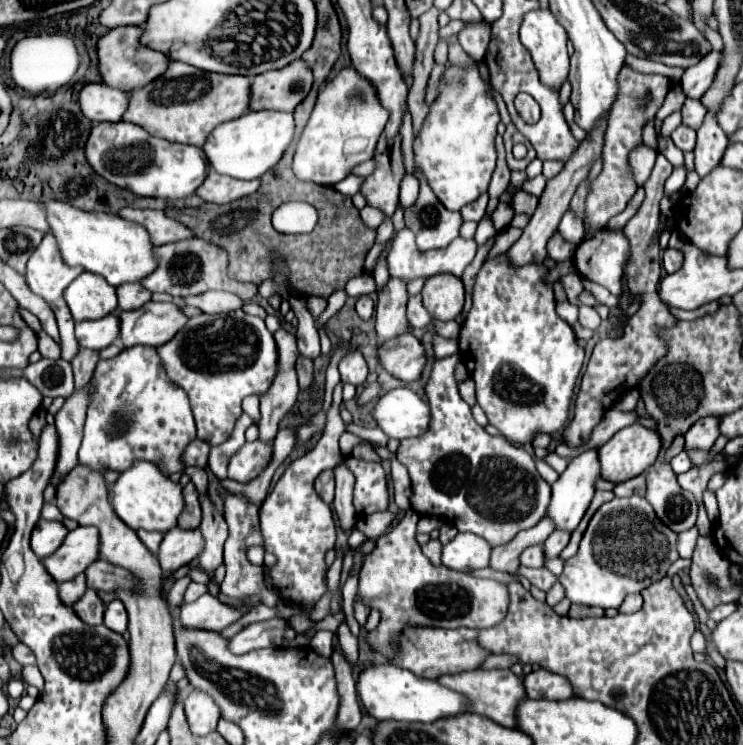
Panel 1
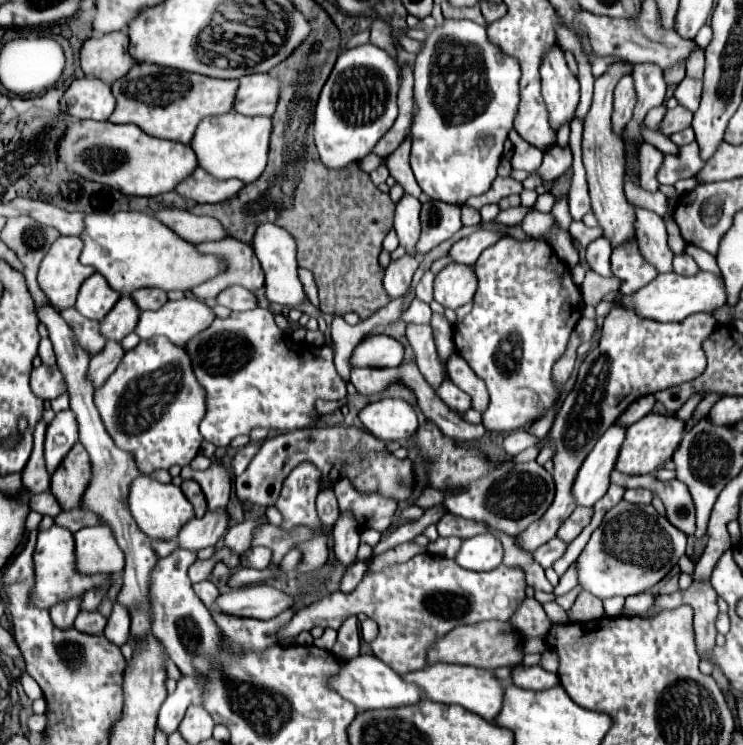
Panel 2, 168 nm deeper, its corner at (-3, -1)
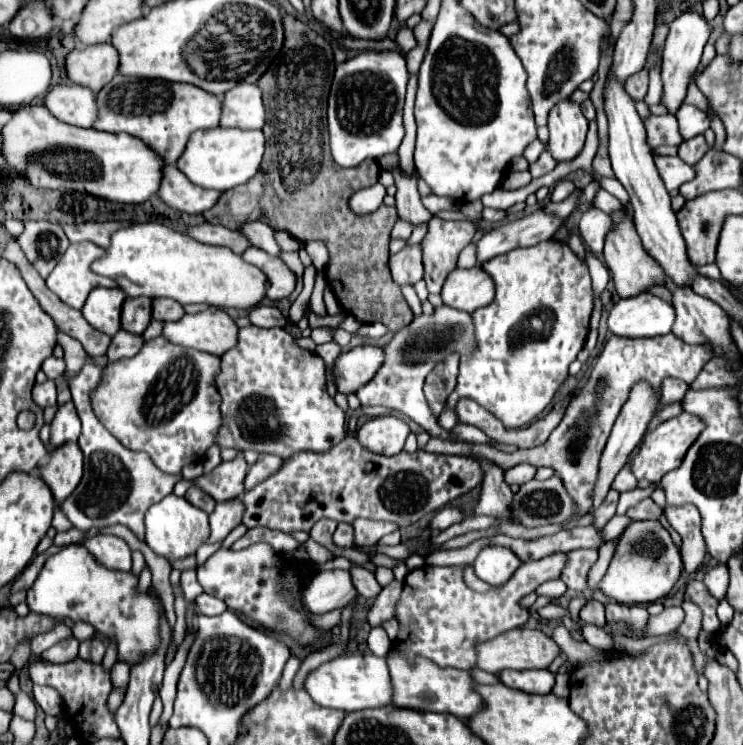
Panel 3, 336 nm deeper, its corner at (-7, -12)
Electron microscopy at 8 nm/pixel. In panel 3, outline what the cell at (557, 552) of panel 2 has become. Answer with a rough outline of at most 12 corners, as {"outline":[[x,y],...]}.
{"outline":[[595,548],[567,552],[561,580],[571,590],[587,590],[587,570]]}

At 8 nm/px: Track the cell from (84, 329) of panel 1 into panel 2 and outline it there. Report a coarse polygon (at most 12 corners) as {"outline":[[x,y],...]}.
{"outline":[[123,295],[103,319],[101,333],[121,341],[135,329],[139,307]]}

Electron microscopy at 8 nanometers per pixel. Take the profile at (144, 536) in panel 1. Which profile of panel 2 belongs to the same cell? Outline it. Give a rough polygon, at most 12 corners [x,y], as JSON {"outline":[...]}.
{"outline":[[175,539],[153,541],[153,549],[159,557],[177,551]]}

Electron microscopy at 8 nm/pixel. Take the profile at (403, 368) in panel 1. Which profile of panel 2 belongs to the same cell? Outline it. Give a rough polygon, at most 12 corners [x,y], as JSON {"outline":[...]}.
{"outline":[[367,335],[351,353],[351,367],[397,367],[403,345]]}

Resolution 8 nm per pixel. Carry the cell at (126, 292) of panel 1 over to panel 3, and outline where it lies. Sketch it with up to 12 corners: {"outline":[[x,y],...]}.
{"outline":[[167,298],[153,300],[153,318],[179,320],[183,306]]}

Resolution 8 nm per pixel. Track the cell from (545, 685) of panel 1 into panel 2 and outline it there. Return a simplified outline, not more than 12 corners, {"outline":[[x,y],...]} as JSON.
{"outline":[[515,665],[511,679],[523,689],[551,689],[559,683],[555,673],[541,665]]}

